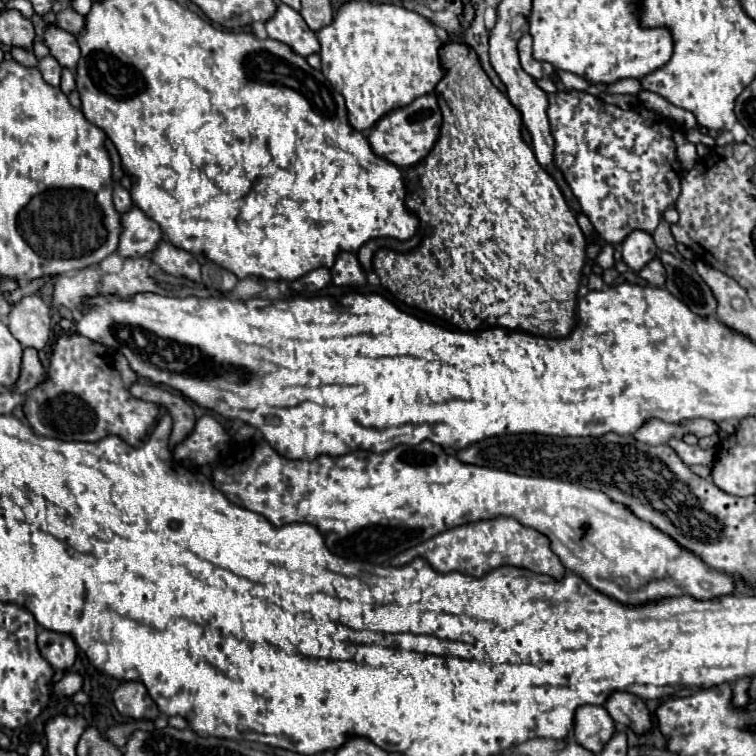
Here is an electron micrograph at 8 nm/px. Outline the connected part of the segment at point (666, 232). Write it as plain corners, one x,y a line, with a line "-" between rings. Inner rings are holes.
662,220
658,224
658,228
654,230
654,242
658,246
658,250
664,250
664,252
670,252
670,254
676,254
676,242
670,234
670,224
666,220

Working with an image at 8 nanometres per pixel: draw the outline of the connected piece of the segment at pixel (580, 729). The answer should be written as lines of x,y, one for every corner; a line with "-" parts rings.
582,706
574,718
574,738
586,750
600,754
616,734
616,722
606,714
604,706

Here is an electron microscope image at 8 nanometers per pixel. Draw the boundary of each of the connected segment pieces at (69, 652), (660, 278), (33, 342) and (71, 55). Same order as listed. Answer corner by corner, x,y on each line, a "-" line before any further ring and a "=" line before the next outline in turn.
38,628
38,648
54,670
70,670
76,660
76,644
68,634
=
654,258
650,264
646,264
638,276
644,278
652,286
664,286
664,266
660,264
658,258
=
38,296
22,298
12,306
8,328
24,348
42,350
52,336
48,306
=
54,24
48,26
44,34
44,42
50,48
50,54
60,62
60,66
68,70
76,70
80,50
78,50
78,40
70,32
64,32
62,28
56,28

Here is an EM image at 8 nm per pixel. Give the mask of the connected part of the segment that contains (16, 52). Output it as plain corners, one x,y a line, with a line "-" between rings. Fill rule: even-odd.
12,48
10,54
12,54
12,58
14,58
18,64
22,64
22,66
30,66
30,68
36,68
36,66
38,66
36,56
34,56
32,52
24,50
24,48

